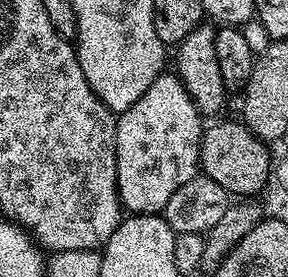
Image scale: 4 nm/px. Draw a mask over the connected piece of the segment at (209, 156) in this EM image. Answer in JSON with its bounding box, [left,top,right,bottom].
[199,119,272,197]

